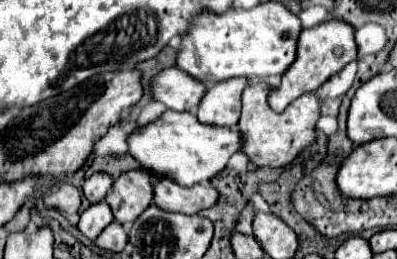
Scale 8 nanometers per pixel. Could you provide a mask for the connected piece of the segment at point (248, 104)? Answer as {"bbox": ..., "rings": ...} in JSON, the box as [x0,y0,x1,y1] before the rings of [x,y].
{"bbox":[238,83,322,167],"rings":[[[258,83],[244,91],[238,129],[242,131],[242,139],[244,139],[244,153],[254,165],[288,167],[298,157],[298,153],[302,153],[306,147],[312,147],[316,143],[316,121],[320,117],[322,101],[314,91],[304,93],[298,99],[294,99],[282,113],[276,113],[268,105],[268,95],[272,93],[272,89],[274,85]]]}

